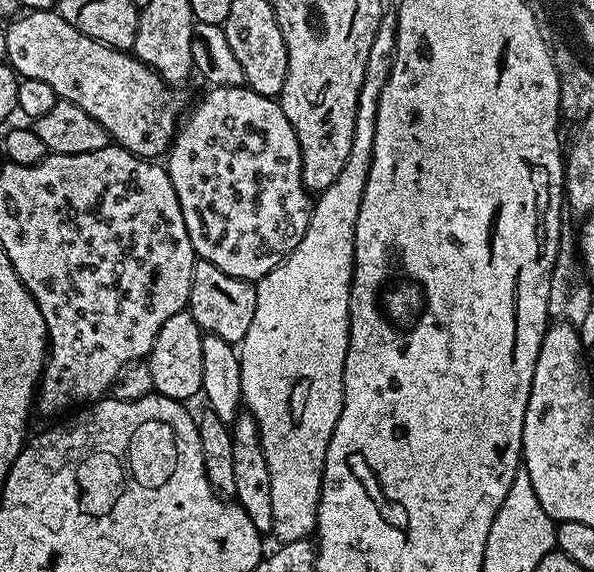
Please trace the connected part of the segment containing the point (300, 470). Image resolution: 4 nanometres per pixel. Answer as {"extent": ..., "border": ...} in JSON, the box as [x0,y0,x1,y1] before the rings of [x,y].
{"extent":[239,16,396,543],"border":[[[382,16],[379,31],[375,31],[375,43],[371,43],[371,55],[367,55],[363,87],[359,87],[351,155],[347,155],[347,163],[343,163],[339,179],[335,179],[335,183],[331,183],[331,187],[322,193],[316,194],[313,214],[303,239],[299,239],[299,247],[295,247],[289,257],[256,282],[255,317],[251,327],[247,328],[246,337],[239,344],[243,405],[248,416],[257,420],[257,432],[261,435],[267,471],[271,475],[272,536],[278,537],[277,541],[281,543],[308,538],[317,527],[317,504],[321,498],[327,447],[345,402],[343,367],[349,346],[349,292],[353,282],[355,223],[359,219],[359,203],[363,203],[363,191],[367,187],[375,147],[379,101],[391,75],[396,42],[396,16]]]}

